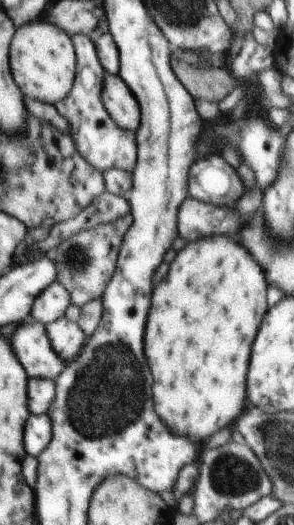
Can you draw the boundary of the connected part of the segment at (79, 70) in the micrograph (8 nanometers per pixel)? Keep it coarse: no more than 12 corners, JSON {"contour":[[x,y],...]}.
{"contour":[[87,35],[68,96],[53,104],[78,154],[132,172],[136,142],[102,102],[105,68]]}

